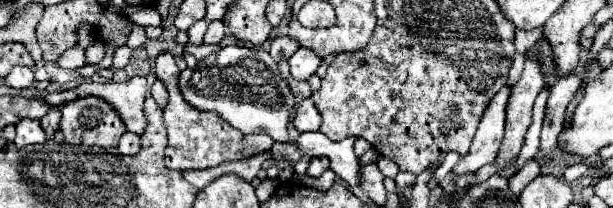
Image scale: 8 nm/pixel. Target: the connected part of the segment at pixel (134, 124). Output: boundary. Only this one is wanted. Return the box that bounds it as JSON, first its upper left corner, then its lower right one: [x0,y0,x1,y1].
[43,76,147,134]

